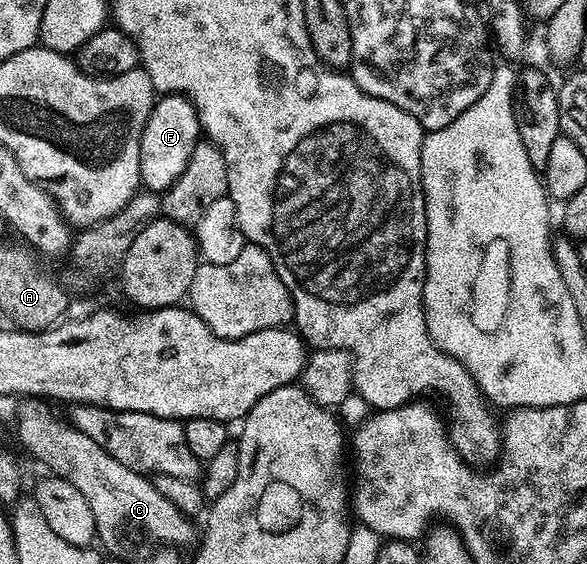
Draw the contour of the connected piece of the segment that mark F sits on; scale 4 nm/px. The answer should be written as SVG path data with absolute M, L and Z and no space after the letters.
M166 94L156 99L150 116L146 120L146 128L142 132L140 141L140 180L143 189L153 192L163 192L168 190L182 176L182 171L186 169L186 164L194 152L196 143L201 141L202 131L200 121L196 115L196 109L192 107L192 101L184 97L183 94Z

